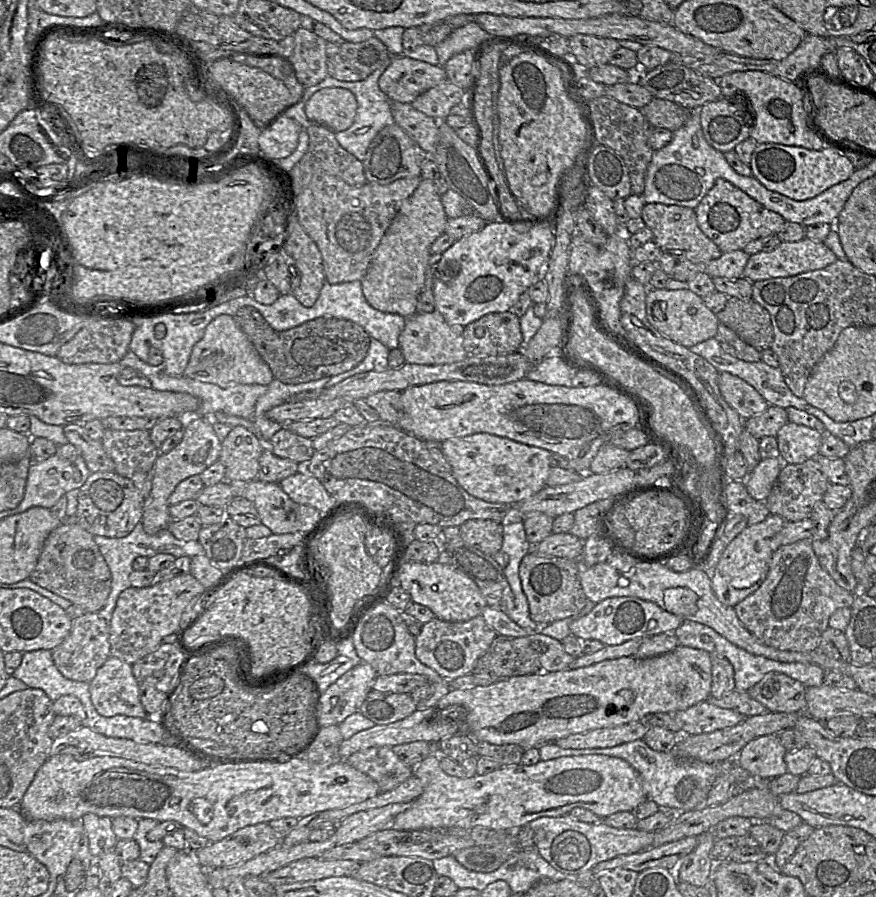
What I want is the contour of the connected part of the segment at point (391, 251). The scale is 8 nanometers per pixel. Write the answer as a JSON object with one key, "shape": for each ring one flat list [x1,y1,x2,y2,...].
{"shape":[[422,179,415,191,401,203,361,280,363,295,373,308,399,314,404,318,417,313,418,295,424,285,431,258,430,247,445,232,447,221,441,196,434,183,429,179]]}

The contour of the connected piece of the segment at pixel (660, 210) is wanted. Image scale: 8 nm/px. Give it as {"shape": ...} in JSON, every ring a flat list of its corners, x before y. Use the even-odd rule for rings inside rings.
{"shape":[[646,203,642,209,641,218,646,227,652,231,653,241,661,253,671,255,676,262,677,260,688,260,701,267,709,261,719,258,722,254,717,245,699,228,694,209,679,205]]}

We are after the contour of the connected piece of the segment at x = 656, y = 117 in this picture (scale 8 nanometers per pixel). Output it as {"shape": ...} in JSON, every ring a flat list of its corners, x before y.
{"shape":[[653,98,640,110,652,127,664,128,672,132,682,127,691,115,691,109,658,98]]}

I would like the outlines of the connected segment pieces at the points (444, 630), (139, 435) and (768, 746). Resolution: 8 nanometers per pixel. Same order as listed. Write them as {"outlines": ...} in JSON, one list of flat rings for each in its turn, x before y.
{"outlines":[[[482,616,465,622,446,622,434,618,423,624,421,632,415,637,415,654,420,662,450,681,470,674,497,636]],[[105,430,102,438,103,447,115,464,115,472,130,479,144,499,152,489,153,468,160,454,148,430]],[[768,734,749,741,738,753,736,761,752,780,767,780,787,772,786,753,778,735]]]}

